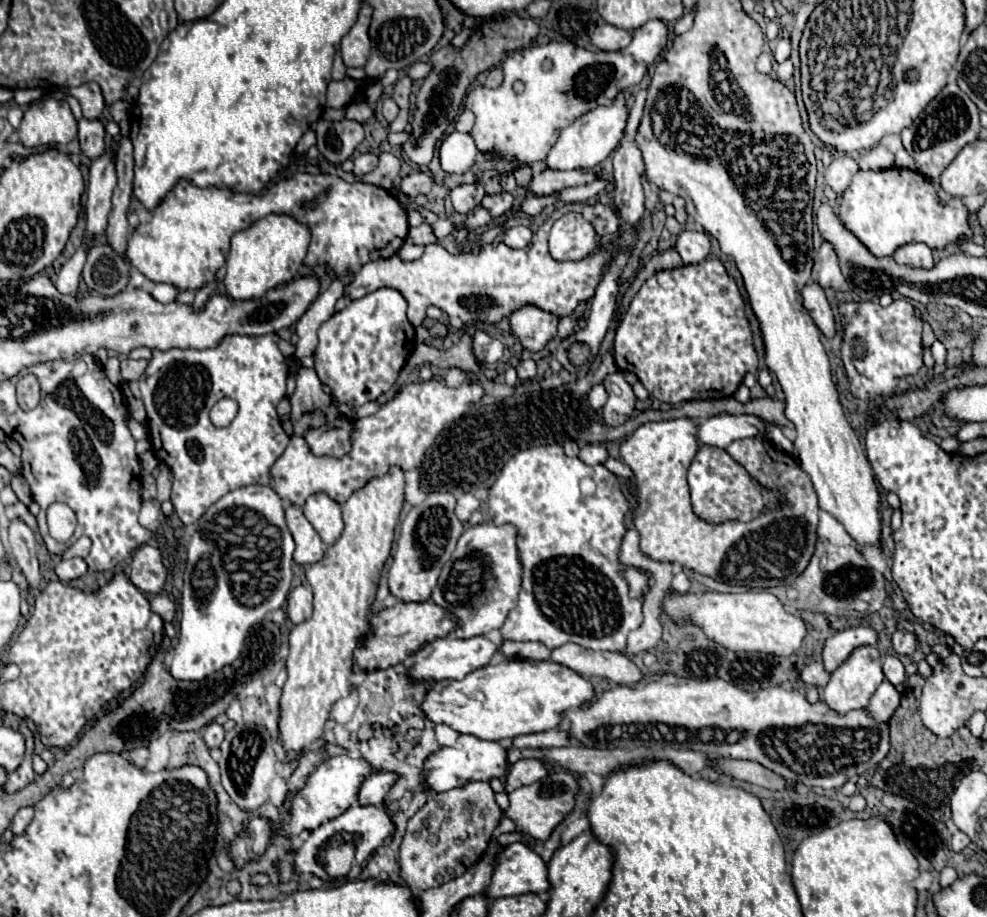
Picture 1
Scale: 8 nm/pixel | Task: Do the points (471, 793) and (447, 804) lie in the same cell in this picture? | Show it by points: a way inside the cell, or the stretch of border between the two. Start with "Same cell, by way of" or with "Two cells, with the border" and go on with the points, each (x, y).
Same cell, by way of (459, 796)

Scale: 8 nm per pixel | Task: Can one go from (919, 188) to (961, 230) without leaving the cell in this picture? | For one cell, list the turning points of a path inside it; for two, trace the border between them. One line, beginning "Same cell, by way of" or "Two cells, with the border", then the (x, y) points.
Same cell, by way of (911, 198), (920, 216)

